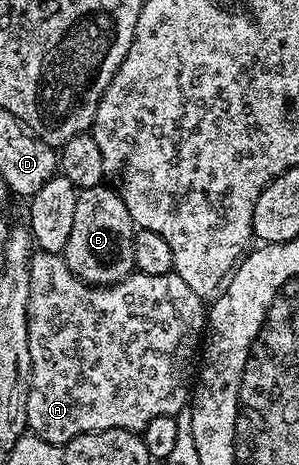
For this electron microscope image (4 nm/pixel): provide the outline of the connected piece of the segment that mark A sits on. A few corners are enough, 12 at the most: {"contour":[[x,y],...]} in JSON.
{"contour":[[29,260],[28,429],[144,431],[191,398],[175,273]]}

